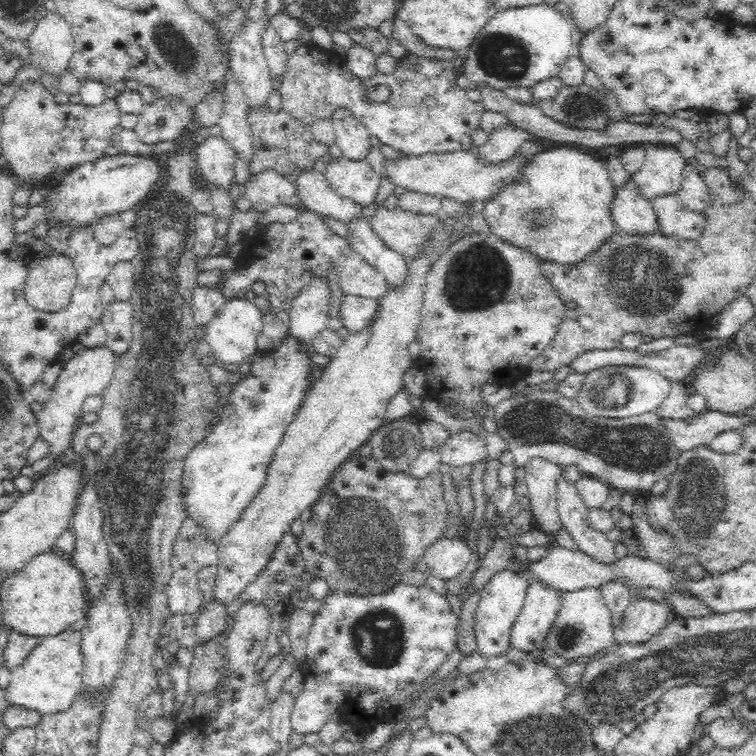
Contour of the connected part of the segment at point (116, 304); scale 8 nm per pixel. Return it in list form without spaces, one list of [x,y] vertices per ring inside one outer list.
[[[115,300],[106,305],[101,322],[106,331],[107,347],[115,354],[126,352],[133,338],[133,308],[130,302]]]

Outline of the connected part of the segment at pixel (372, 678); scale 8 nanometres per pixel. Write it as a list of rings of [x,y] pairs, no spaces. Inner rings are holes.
[[[396,583],[388,594],[376,596],[358,596],[346,590],[330,591],[322,601],[323,605],[313,616],[307,638],[307,658],[302,664],[304,684],[310,696],[304,696],[304,689],[295,694],[291,711],[291,726],[298,734],[318,734],[334,714],[338,714],[339,724],[362,726],[361,713],[373,713],[377,706],[376,700],[384,700],[385,709],[408,703],[408,696],[417,692],[421,684],[433,676],[457,647],[459,617],[452,611],[444,595],[436,593],[425,584],[412,586]],[[314,692],[324,694],[316,704],[312,700],[316,698]],[[341,705],[356,709],[356,712],[341,712]]]

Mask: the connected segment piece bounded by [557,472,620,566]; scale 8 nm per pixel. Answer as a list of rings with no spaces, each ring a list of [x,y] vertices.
[[[562,472],[557,481],[557,511],[563,527],[576,542],[579,550],[605,566],[616,566],[615,543],[588,523],[588,509],[578,495],[575,484],[564,480]]]

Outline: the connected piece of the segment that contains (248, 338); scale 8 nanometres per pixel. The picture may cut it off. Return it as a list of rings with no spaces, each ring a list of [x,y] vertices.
[[[245,298],[228,301],[206,325],[204,339],[211,348],[210,360],[221,366],[236,369],[238,364],[257,352],[257,336],[262,330],[263,312]]]

